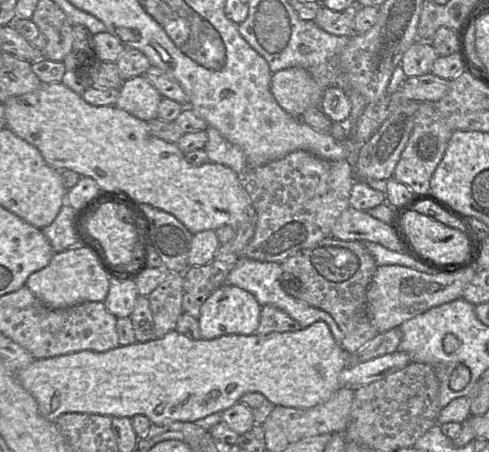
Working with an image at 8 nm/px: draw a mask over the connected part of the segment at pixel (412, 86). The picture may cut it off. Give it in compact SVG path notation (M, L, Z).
M427 73L408 77L401 85L404 99L411 101L437 102L449 89L450 80Z

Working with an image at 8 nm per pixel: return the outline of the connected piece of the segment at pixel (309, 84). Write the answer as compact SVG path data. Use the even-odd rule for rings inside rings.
M290 67L272 74L270 90L279 106L295 118L300 118L310 107L319 107L325 89L318 86L313 77L302 68Z

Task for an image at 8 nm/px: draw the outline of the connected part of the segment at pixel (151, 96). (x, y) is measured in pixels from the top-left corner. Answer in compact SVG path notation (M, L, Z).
M144 75L136 76L122 83L115 105L132 116L149 122L157 118L162 98L163 96Z

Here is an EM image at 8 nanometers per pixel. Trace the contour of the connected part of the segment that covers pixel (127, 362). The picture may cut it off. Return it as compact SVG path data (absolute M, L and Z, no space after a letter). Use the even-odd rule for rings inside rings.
M318 321L296 332L233 334L212 340L193 340L174 330L162 338L105 352L83 350L34 360L15 374L49 421L65 413L144 415L152 424L164 426L223 412L248 392L261 393L274 405L316 406L343 386L340 374L346 368L346 355L327 324Z

